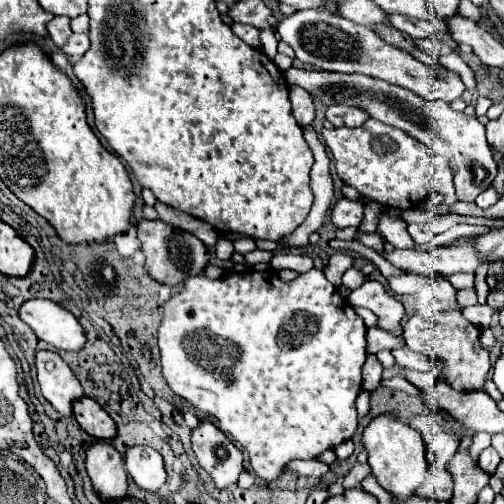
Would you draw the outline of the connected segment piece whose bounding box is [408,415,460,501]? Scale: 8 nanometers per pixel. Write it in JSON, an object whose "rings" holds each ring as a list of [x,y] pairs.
{"rings":[[[418,415],[408,419],[410,425],[422,433],[426,443],[426,459],[428,459],[428,479],[426,483],[414,491],[418,497],[426,499],[442,499],[450,501],[454,479],[448,471],[448,463],[456,455],[460,441],[454,433],[450,433],[444,425],[440,425],[430,415]]]}

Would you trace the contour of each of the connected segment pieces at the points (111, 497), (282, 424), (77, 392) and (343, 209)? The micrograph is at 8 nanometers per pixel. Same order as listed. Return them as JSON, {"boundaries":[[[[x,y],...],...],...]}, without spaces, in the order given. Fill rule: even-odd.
{"boundaries":[[[[96,441],[86,451],[86,471],[98,497],[104,497],[106,501],[122,501],[128,497],[128,473],[122,455],[110,441]]],[[[248,269],[244,273],[226,273],[218,279],[208,279],[206,275],[194,275],[188,277],[182,291],[176,293],[168,303],[162,305],[162,325],[158,329],[158,347],[160,347],[160,363],[162,363],[162,375],[168,381],[170,389],[190,401],[194,407],[198,407],[202,413],[214,415],[220,421],[220,427],[226,435],[232,435],[232,439],[242,445],[248,455],[252,469],[256,475],[264,481],[276,481],[286,465],[294,459],[316,459],[322,451],[334,449],[336,445],[348,441],[356,427],[358,427],[358,413],[356,413],[356,397],[362,391],[362,363],[366,357],[366,325],[364,321],[354,313],[352,305],[346,297],[338,293],[338,289],[324,277],[322,269],[310,269],[302,275],[298,275],[294,281],[282,281],[278,277],[276,269],[268,271],[256,271]]],[[[38,351],[36,369],[38,369],[38,383],[42,389],[42,395],[54,405],[54,409],[60,415],[72,417],[74,401],[86,397],[72,369],[54,351]]],[[[340,199],[332,209],[332,221],[336,227],[358,227],[364,215],[364,205],[352,199]]]]}

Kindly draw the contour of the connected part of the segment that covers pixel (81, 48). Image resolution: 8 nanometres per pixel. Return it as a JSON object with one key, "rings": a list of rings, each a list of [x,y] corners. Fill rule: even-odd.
{"rings":[[[72,35],[62,49],[64,49],[66,55],[78,59],[78,57],[82,57],[82,55],[88,51],[88,47],[90,47],[88,35]]]}

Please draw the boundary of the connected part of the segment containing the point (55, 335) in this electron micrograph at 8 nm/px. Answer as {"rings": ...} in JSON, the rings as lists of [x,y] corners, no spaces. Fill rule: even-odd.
{"rings":[[[30,299],[20,307],[20,319],[28,323],[38,339],[62,351],[80,351],[86,345],[86,329],[60,303]]]}

